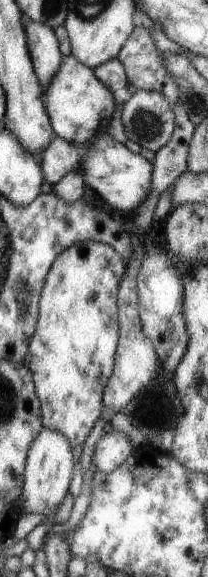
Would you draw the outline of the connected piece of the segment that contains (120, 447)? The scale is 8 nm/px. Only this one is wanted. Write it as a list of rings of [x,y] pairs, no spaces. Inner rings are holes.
[[[113,430],[100,436],[94,446],[91,461],[96,471],[106,474],[118,468],[133,449],[134,446],[125,434]]]

